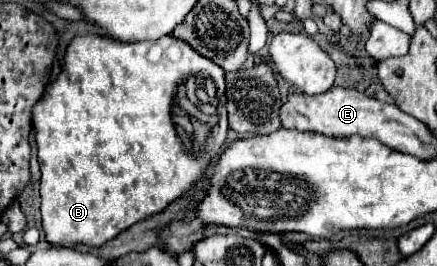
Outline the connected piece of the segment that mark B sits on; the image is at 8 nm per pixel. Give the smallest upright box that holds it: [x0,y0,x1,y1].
[32,35,229,247]

